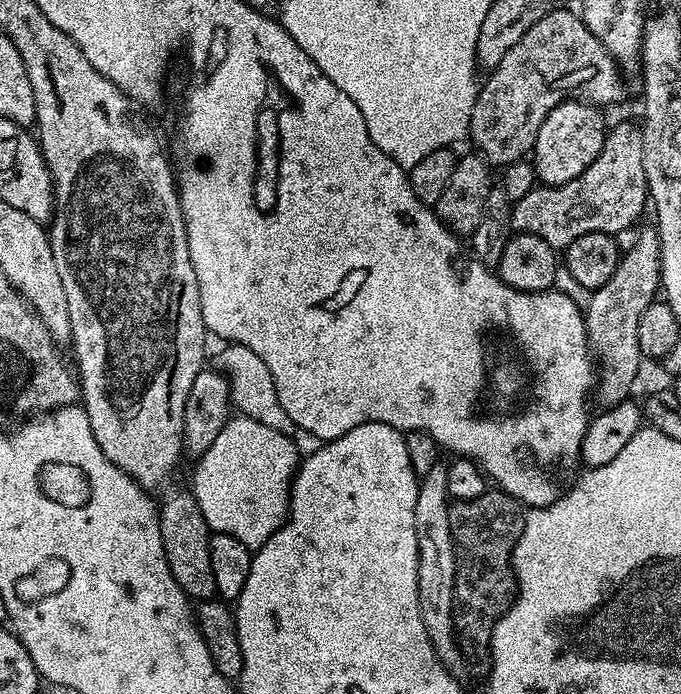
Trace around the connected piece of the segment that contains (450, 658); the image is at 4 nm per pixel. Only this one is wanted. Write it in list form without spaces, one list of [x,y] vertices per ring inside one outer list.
[[[437,462],[419,481],[418,498],[414,502],[414,526],[418,534],[418,606],[426,634],[453,676],[463,677],[464,656],[456,645],[456,627],[452,624],[454,586],[456,585],[456,547],[450,530],[450,497],[446,490],[447,467]]]

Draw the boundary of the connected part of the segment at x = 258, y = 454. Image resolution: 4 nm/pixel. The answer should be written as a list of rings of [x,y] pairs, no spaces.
[[[241,414],[233,415],[224,423],[222,430],[218,430],[218,438],[214,438],[203,456],[195,461],[196,473],[190,483],[190,491],[202,510],[202,518],[206,518],[213,533],[230,534],[238,538],[242,546],[255,550],[261,548],[286,523],[292,478],[302,459],[301,453],[296,453],[294,441],[291,435],[279,433]]]

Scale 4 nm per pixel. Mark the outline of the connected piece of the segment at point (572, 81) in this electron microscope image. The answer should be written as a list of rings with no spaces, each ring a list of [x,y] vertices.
[[[557,6],[538,18],[538,22],[534,22],[534,26],[530,26],[526,34],[522,34],[522,39],[510,46],[506,58],[502,58],[502,62],[498,62],[498,66],[487,73],[488,81],[483,81],[480,92],[476,95],[468,130],[470,140],[476,143],[475,151],[482,154],[489,165],[507,166],[525,159],[536,141],[538,126],[546,122],[546,114],[550,114],[554,106],[563,104],[566,100],[575,98],[605,106],[604,104],[616,104],[623,98],[624,84],[620,81],[622,73],[617,68],[616,61],[608,53],[606,46],[602,46],[602,42],[598,42],[598,38],[590,34],[583,19],[575,11],[572,12],[567,12],[563,6]]]

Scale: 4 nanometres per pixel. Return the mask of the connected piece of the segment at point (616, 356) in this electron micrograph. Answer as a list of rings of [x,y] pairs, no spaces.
[[[655,227],[644,228],[636,236],[636,241],[623,253],[618,270],[606,282],[606,286],[591,293],[583,309],[584,325],[595,355],[604,359],[604,369],[598,372],[598,383],[594,396],[601,400],[601,405],[620,404],[633,395],[632,383],[640,372],[640,347],[638,346],[638,318],[648,304],[657,299],[661,291],[660,238]]]

